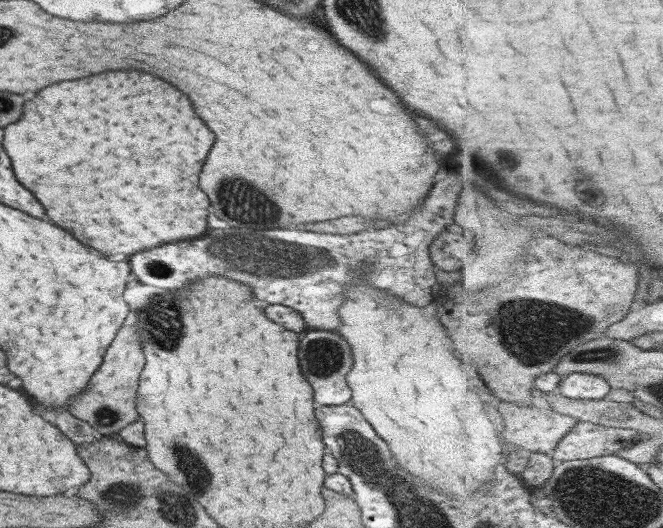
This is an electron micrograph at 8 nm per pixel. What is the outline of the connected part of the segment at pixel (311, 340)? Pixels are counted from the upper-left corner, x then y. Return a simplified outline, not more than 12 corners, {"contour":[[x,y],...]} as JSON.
{"contour":[[305,330],[299,368],[317,404],[350,400],[351,347],[337,332]]}

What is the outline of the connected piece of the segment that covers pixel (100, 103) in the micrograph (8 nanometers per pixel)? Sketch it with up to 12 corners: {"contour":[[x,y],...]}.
{"contour":[[137,70],[45,86],[2,130],[73,238],[206,229],[213,134]]}

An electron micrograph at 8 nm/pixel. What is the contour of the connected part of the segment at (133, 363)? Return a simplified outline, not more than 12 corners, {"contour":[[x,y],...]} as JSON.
{"contour":[[135,324],[109,344],[69,414],[103,436],[140,420]]}

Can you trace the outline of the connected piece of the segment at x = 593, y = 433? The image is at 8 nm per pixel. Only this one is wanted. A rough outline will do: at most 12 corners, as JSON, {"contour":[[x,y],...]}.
{"contour":[[579,421],[551,454],[561,462],[609,456],[641,432]]}

